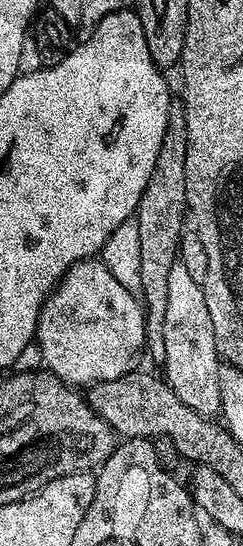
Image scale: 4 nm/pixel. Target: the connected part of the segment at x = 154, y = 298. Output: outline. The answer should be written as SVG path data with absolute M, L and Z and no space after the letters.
M174 103L170 106L164 143L160 143L160 155L156 155L156 167L152 167L152 179L148 179L148 187L144 187L136 214L140 231L141 296L146 314L145 352L155 363L161 363L164 359L164 307L168 299L168 271L179 260L184 232L182 224L188 221L184 187L184 155L187 147L186 113L181 104Z

